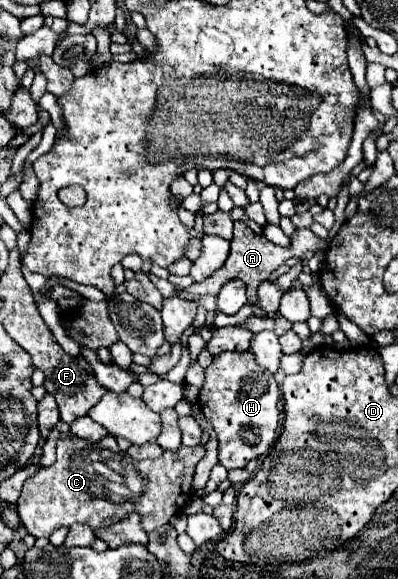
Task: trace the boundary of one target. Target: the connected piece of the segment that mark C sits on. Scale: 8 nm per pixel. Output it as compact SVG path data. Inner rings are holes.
M63 432L57 440L57 462L41 468L23 484L17 502L21 524L29 534L41 538L51 536L51 532L61 526L73 524L89 524L91 530L103 530L137 512L143 530L149 534L167 524L171 516L179 514L189 502L195 466L203 456L205 446L181 446L177 452L163 452L163 456L155 460L137 462L117 446L113 436L89 442L71 432ZM131 482L143 484L139 494L133 494Z

